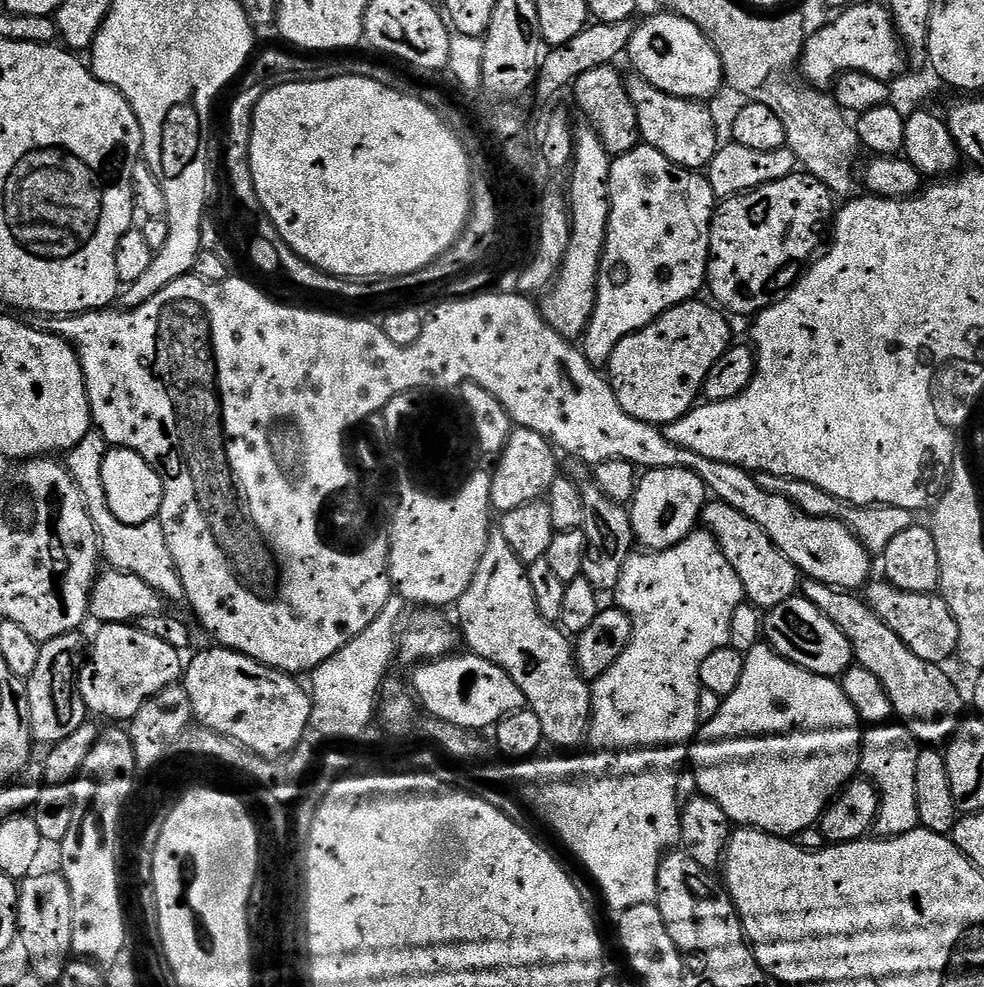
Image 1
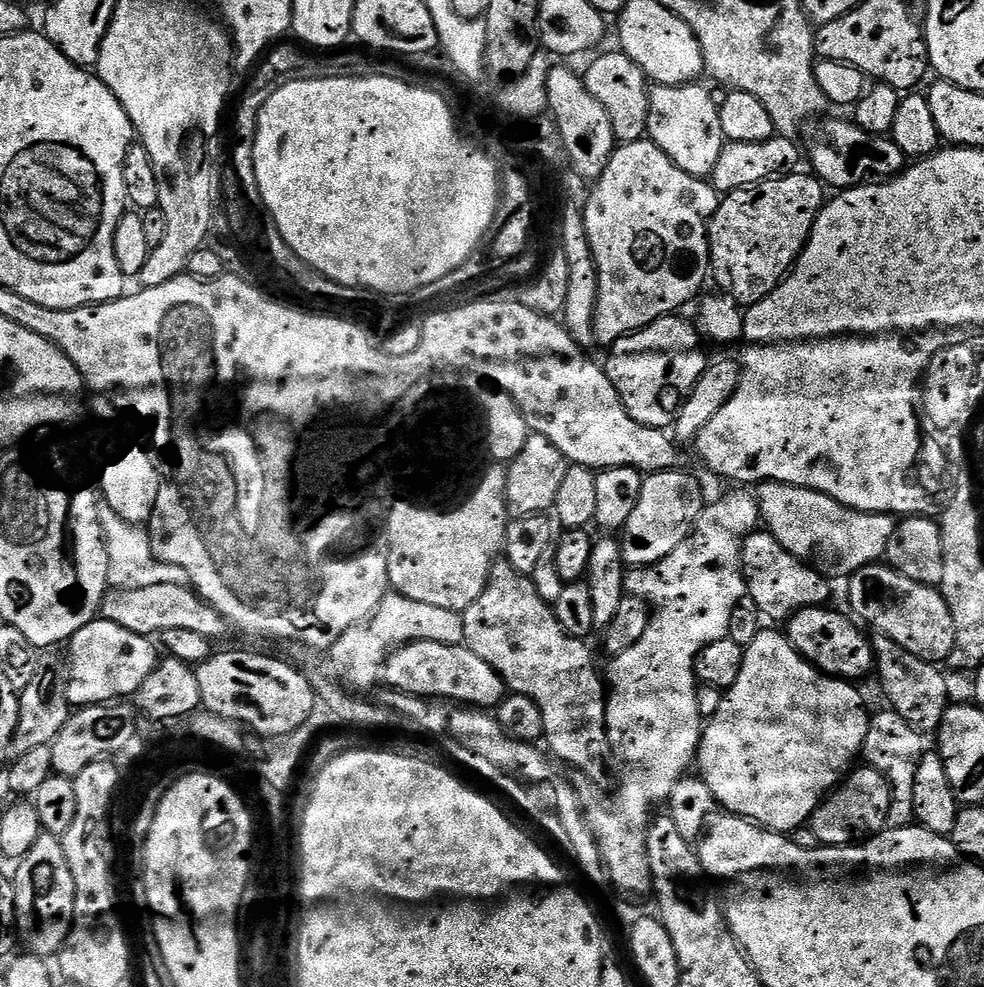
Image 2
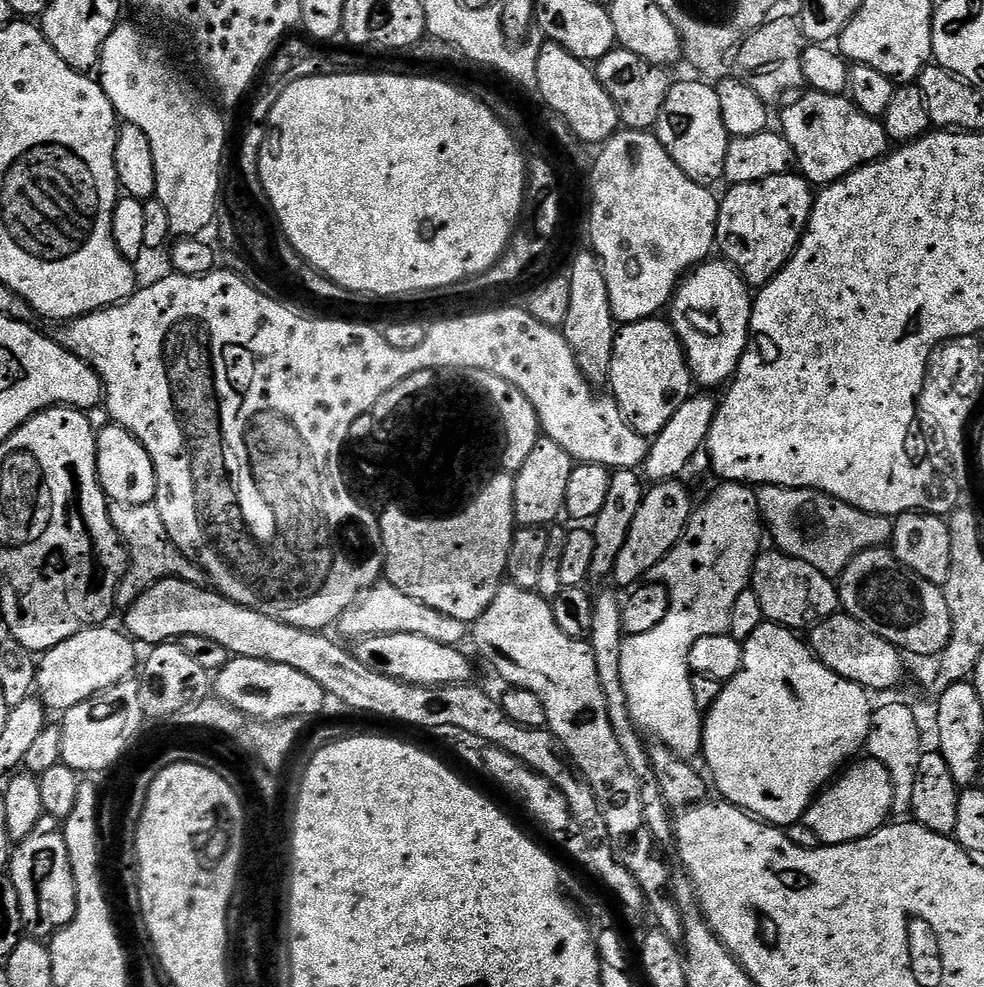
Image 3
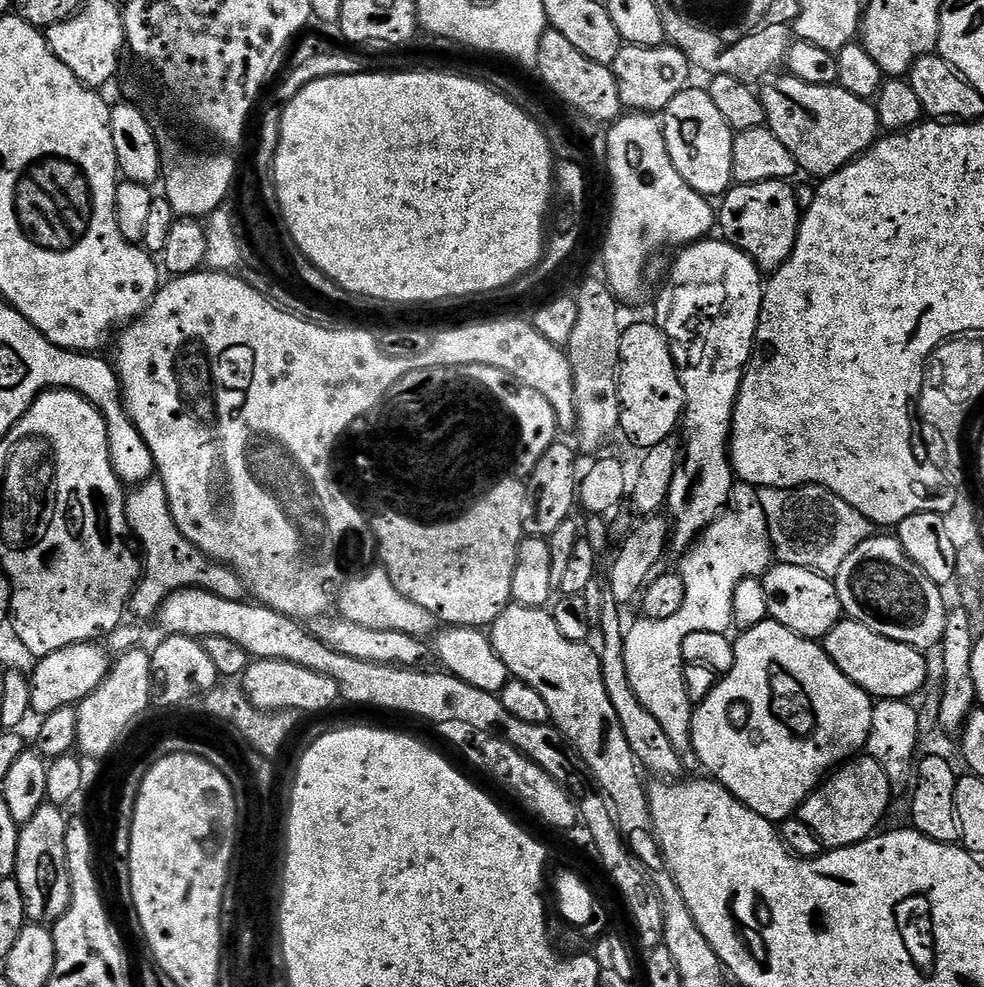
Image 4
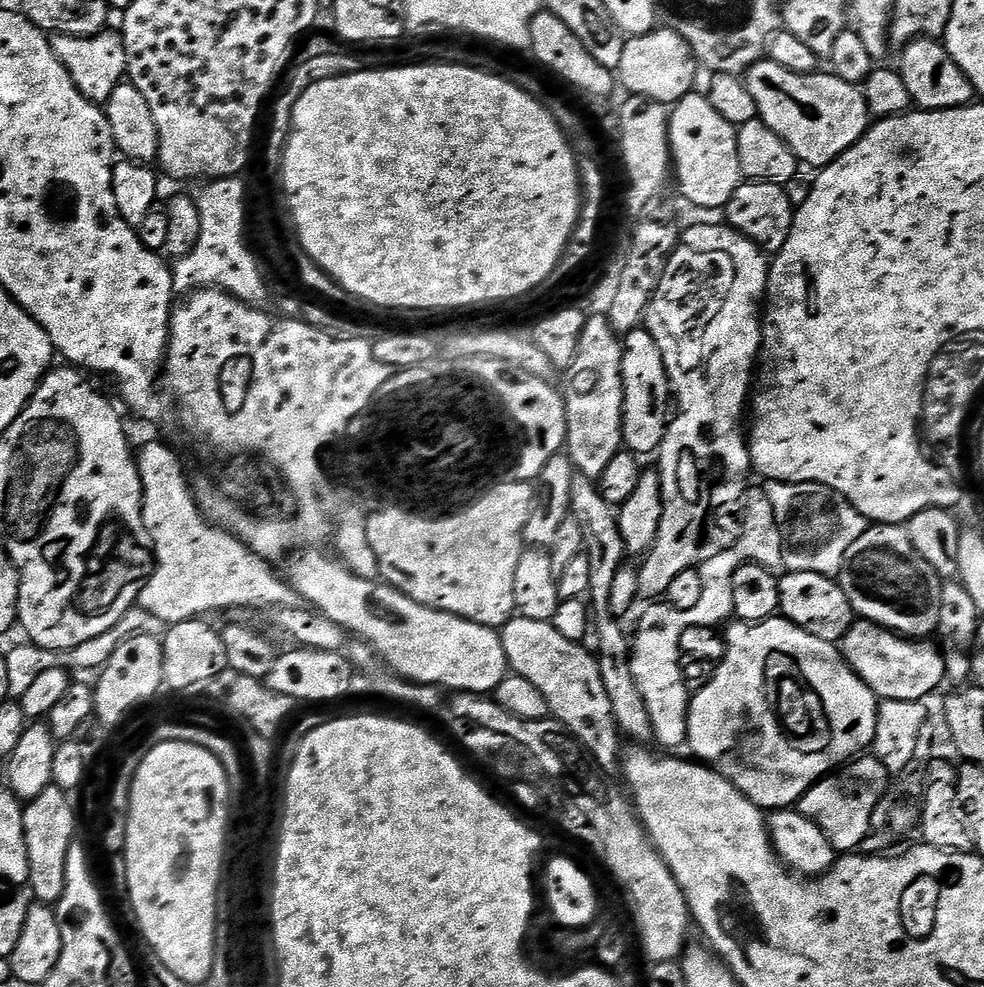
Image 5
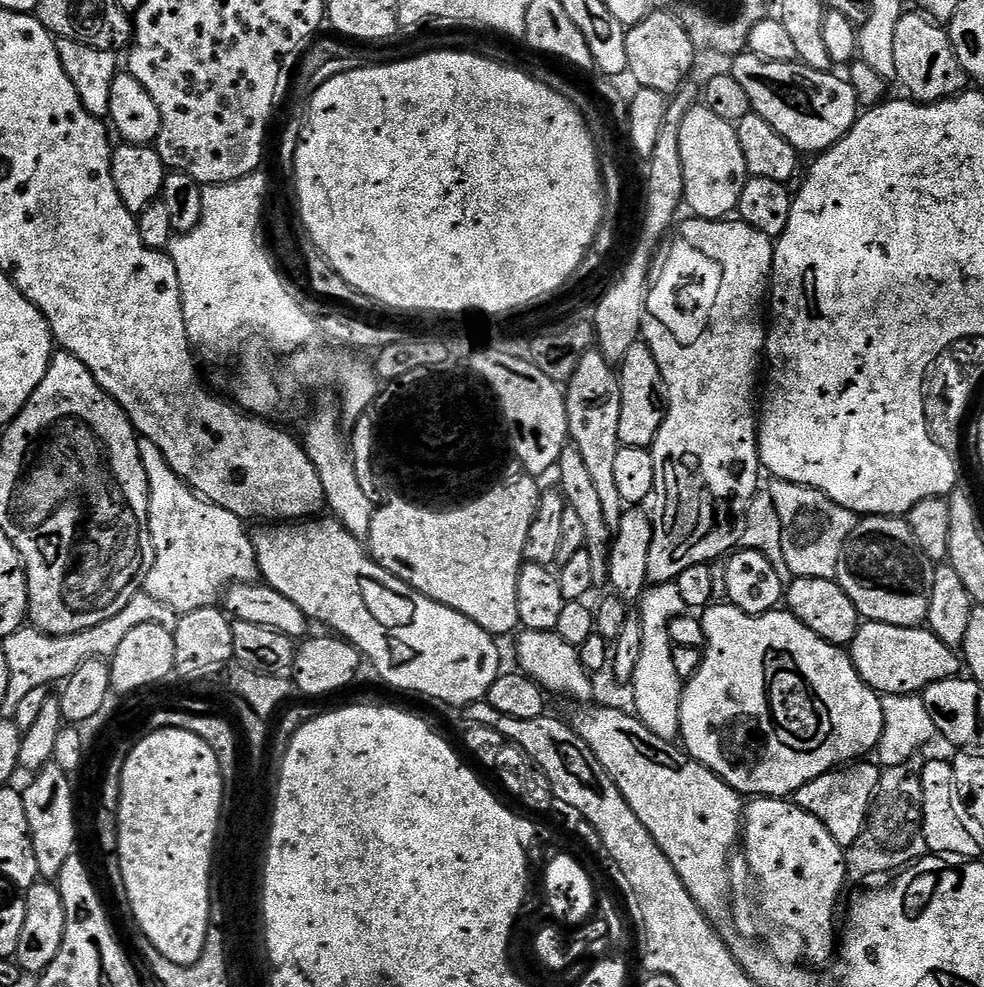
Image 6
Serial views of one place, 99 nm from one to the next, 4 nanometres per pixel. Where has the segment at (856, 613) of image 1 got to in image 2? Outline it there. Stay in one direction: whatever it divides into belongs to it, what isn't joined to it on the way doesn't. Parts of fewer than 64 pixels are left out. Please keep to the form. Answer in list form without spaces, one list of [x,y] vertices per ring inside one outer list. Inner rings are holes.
[[[879,634],[873,635],[870,647],[874,657],[875,675],[880,675],[880,684],[888,695],[891,711],[906,718],[906,722],[915,724],[921,729],[939,729],[940,719],[944,712],[950,707],[948,700],[948,680],[939,672],[937,665],[931,660],[923,660],[898,646],[890,638]]]

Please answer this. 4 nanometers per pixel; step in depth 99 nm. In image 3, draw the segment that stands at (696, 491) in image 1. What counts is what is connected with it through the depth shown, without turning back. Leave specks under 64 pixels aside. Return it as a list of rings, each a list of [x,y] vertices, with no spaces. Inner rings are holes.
[[[679,479],[664,480],[653,483],[645,491],[638,512],[630,524],[629,536],[613,564],[612,576],[618,583],[639,585],[688,529],[688,519],[692,517],[694,503],[687,486],[680,483],[684,482]]]

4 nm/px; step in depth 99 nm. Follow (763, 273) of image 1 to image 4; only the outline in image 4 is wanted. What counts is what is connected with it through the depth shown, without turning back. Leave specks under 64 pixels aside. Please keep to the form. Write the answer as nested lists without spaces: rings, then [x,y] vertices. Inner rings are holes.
[[[767,180],[757,184],[736,184],[724,193],[718,204],[718,228],[721,228],[723,239],[742,250],[751,258],[761,273],[771,274],[792,256],[796,245],[796,235],[800,233],[802,204],[796,201],[796,192],[791,183],[782,180]]]

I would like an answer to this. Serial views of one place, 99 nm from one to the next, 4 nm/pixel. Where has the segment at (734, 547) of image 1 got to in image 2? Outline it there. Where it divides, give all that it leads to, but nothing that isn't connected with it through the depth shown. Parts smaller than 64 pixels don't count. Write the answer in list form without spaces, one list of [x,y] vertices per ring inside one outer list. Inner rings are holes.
[[[753,530],[740,545],[740,566],[744,570],[746,594],[758,602],[761,613],[772,620],[783,621],[798,608],[824,606],[829,603],[832,588],[819,576],[815,567],[799,560],[784,548],[767,530]]]

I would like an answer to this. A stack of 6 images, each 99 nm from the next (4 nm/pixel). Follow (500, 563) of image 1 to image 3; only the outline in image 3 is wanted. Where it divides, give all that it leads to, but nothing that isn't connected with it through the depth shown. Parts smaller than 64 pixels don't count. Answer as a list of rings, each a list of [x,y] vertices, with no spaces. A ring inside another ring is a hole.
[[[511,582],[500,585],[494,602],[471,625],[470,636],[476,639],[476,648],[492,663],[492,668],[505,680],[505,685],[522,690],[530,690],[537,698],[542,698],[542,706],[546,706],[548,731],[560,740],[565,753],[572,757],[581,776],[588,781],[596,792],[596,801],[602,810],[602,818],[606,818],[608,840],[616,849],[616,858],[621,864],[635,873],[660,874],[664,864],[658,857],[652,856],[654,841],[652,832],[644,825],[642,810],[642,790],[638,778],[634,778],[634,770],[630,770],[630,762],[626,762],[626,754],[622,746],[618,746],[618,738],[614,734],[614,726],[610,724],[610,714],[606,710],[606,694],[602,694],[602,682],[598,682],[598,666],[594,662],[591,643],[587,640],[570,638],[558,626],[554,618],[551,603],[544,600],[539,591],[523,588]]]

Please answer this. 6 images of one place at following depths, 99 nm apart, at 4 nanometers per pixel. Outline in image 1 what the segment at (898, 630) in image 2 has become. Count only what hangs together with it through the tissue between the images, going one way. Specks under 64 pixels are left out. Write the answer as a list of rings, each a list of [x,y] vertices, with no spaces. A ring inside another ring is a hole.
[[[876,578],[867,585],[866,603],[869,608],[922,658],[931,664],[943,665],[944,660],[948,660],[957,655],[958,646],[958,622],[954,622],[954,614],[946,606],[946,602],[941,600],[939,595],[930,592],[907,592],[898,590],[893,584],[889,584],[883,578]]]

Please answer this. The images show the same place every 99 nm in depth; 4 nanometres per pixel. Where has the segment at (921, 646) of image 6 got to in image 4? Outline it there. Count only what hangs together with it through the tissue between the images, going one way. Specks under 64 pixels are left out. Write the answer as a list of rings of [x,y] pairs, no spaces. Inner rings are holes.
[[[840,619],[822,641],[825,654],[864,692],[876,700],[908,700],[928,680],[928,660],[921,649],[874,634],[857,620]]]

